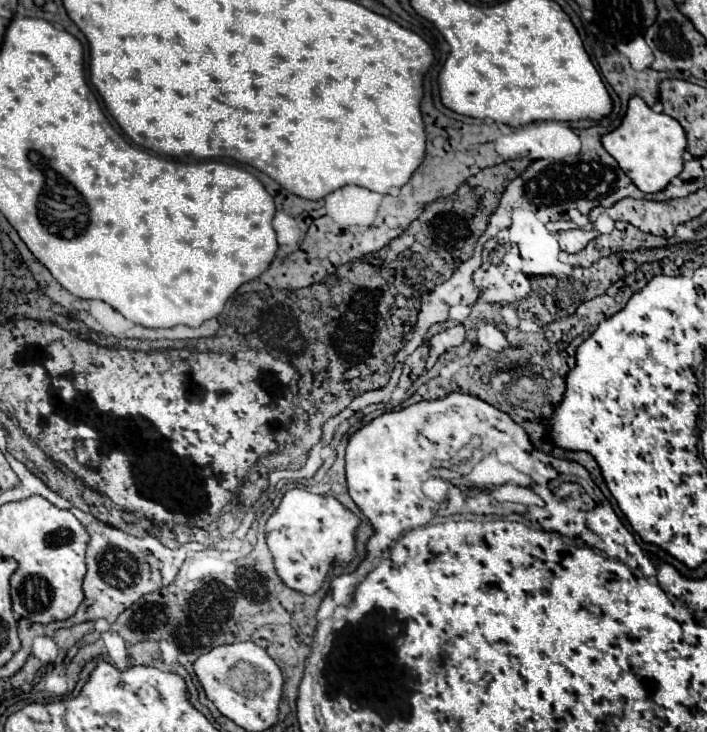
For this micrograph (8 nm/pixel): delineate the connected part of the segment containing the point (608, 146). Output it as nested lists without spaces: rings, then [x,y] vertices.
[[[632,96],[628,102],[628,110],[616,130],[604,134],[602,146],[618,166],[632,178],[638,190],[642,192],[658,192],[666,188],[666,184],[682,172],[682,152],[686,148],[684,128],[668,114],[658,114],[646,106],[646,102],[638,96]]]

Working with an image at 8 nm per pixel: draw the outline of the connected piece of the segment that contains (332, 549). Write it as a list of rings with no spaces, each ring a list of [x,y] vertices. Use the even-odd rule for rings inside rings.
[[[300,488],[286,492],[266,522],[266,542],[270,536],[270,552],[280,580],[302,594],[318,592],[334,564],[348,564],[352,560],[358,522],[360,520],[332,496],[318,496]]]

